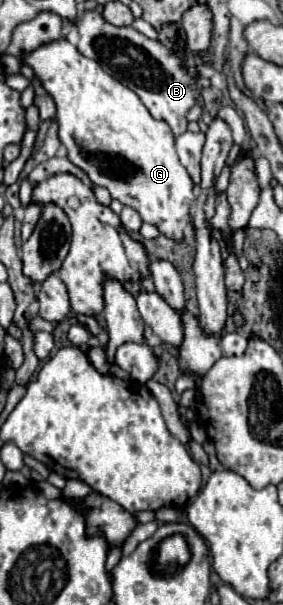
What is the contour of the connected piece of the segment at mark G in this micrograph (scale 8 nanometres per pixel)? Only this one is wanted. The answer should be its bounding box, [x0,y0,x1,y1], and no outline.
[23,39,195,239]

